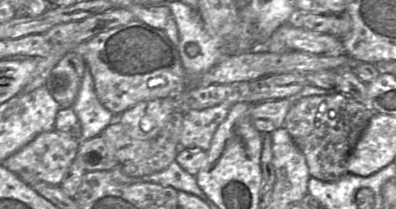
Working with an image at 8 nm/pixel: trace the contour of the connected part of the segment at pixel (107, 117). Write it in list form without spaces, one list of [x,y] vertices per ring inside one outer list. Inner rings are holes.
[[[86,64],[80,89],[71,109],[76,113],[81,124],[80,140],[99,136],[109,124],[118,122],[119,115],[106,109],[99,101],[92,74]]]

